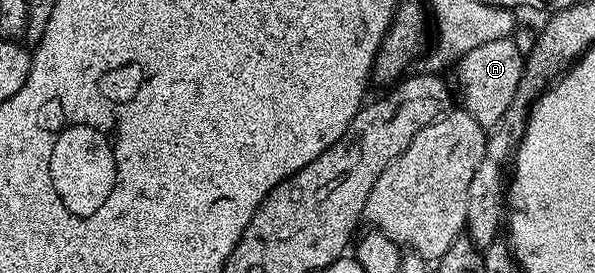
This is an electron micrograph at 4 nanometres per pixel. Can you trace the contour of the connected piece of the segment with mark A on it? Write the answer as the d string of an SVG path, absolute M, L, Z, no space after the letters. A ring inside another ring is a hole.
M508 37L481 44L464 54L455 66L457 69L455 88L458 97L459 94L461 96L460 103L486 130L496 126L505 110L509 108L522 76L525 58L513 41L514 39Z

